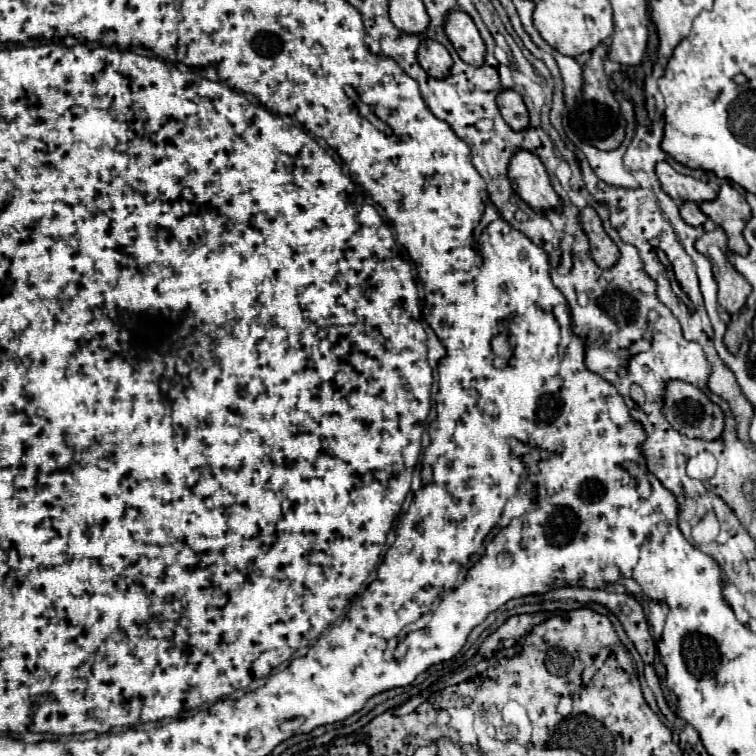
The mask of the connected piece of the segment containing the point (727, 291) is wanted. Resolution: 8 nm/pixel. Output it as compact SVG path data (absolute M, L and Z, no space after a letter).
M726 263L726 271L716 271L716 281L718 281L718 303L720 307L728 313L740 313L744 307L746 299L752 293L752 285L730 265Z

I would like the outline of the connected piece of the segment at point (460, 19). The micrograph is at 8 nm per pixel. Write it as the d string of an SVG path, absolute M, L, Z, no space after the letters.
M452 9L446 15L444 31L462 61L468 61L470 65L484 63L484 51L486 51L484 41L480 37L474 21L464 11Z

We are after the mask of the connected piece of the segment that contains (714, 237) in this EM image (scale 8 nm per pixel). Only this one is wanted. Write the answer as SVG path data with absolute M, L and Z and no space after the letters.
M716 227L714 231L704 233L704 235L696 241L696 249L698 249L700 253L704 253L704 255L708 255L708 247L710 247L710 245L718 245L724 253L728 251L728 247L726 247L726 235L724 235L724 231L722 231L720 227Z

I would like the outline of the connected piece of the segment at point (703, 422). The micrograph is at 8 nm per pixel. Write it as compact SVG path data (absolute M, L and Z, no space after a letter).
M668 381L664 387L662 397L662 413L666 421L682 435L686 437L698 437L698 439L718 439L724 429L724 415L718 405L714 405L698 387L684 383L684 381Z

